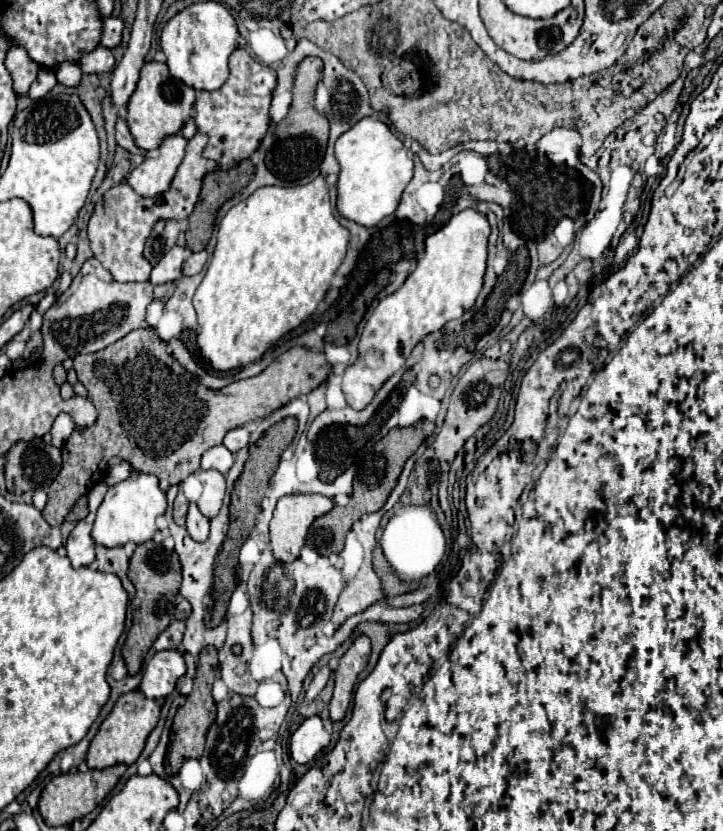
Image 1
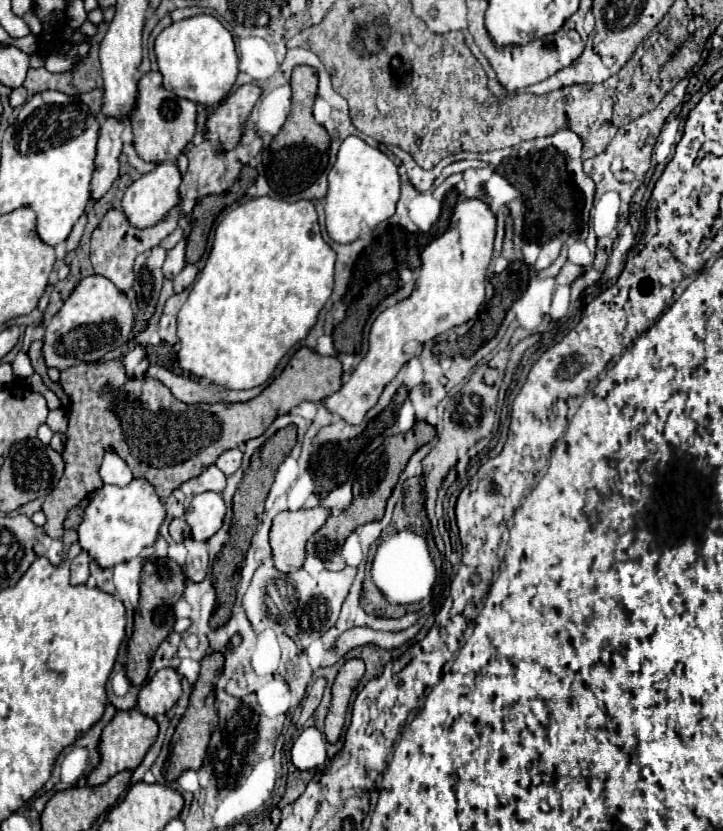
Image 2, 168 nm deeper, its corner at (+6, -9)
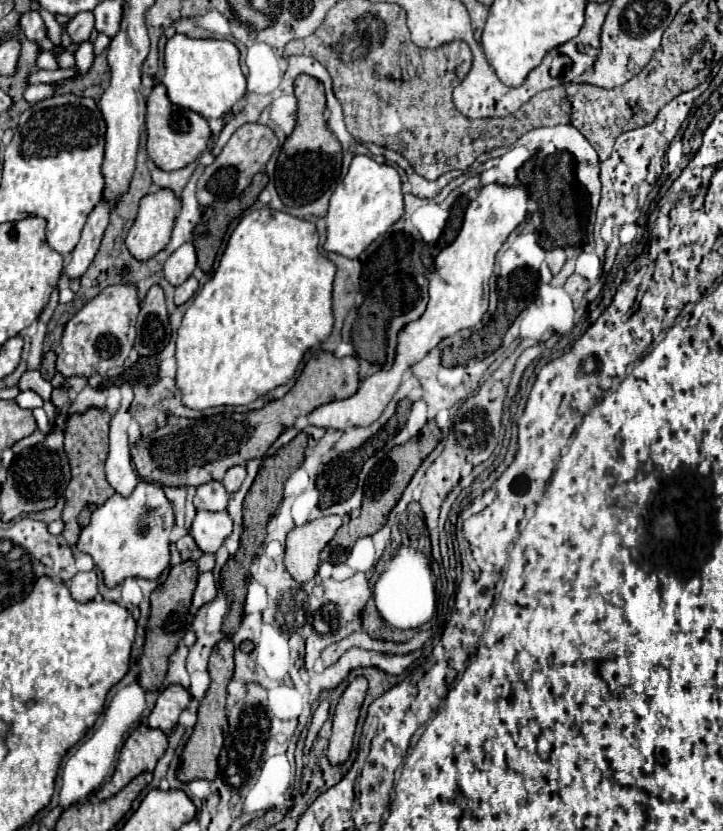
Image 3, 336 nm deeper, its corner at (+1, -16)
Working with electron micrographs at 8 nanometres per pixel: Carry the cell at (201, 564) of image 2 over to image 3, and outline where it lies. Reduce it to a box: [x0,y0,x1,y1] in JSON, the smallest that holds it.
[193,572,217,608]

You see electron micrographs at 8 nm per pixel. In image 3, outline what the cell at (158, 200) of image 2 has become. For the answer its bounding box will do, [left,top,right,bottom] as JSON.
[125,188,179,260]

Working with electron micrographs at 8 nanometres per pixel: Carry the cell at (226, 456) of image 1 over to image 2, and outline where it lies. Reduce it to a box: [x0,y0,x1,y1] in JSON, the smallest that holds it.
[188,465,226,493]

